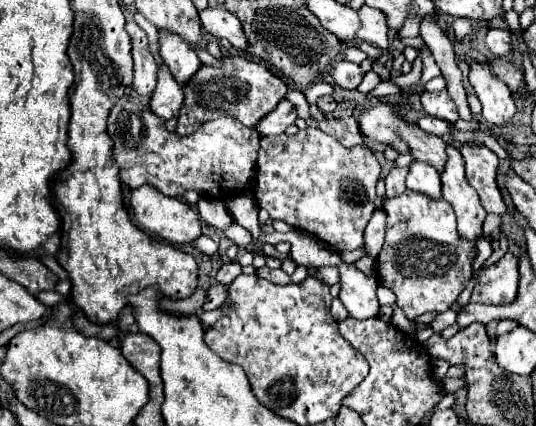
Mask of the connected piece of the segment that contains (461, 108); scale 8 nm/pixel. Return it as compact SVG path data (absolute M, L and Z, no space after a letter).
M426 17L422 21L420 35L426 41L428 49L432 51L432 55L434 55L434 59L436 59L440 71L442 71L442 77L446 79L446 91L448 91L450 99L456 103L456 109L458 109L460 119L472 121L474 117L472 117L470 105L466 101L468 95L466 95L466 89L464 89L462 71L458 69L458 63L456 63L452 41L440 31L440 27L430 17Z

